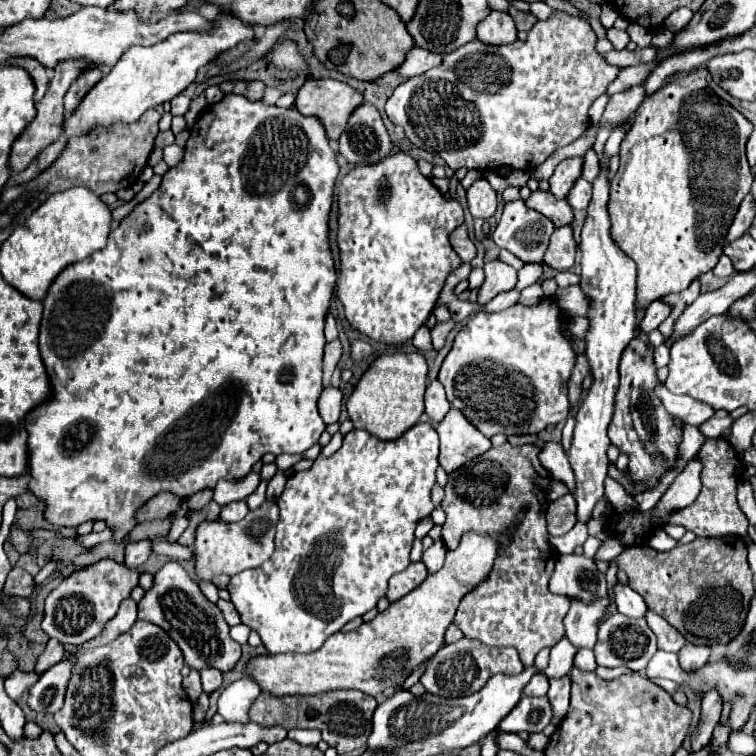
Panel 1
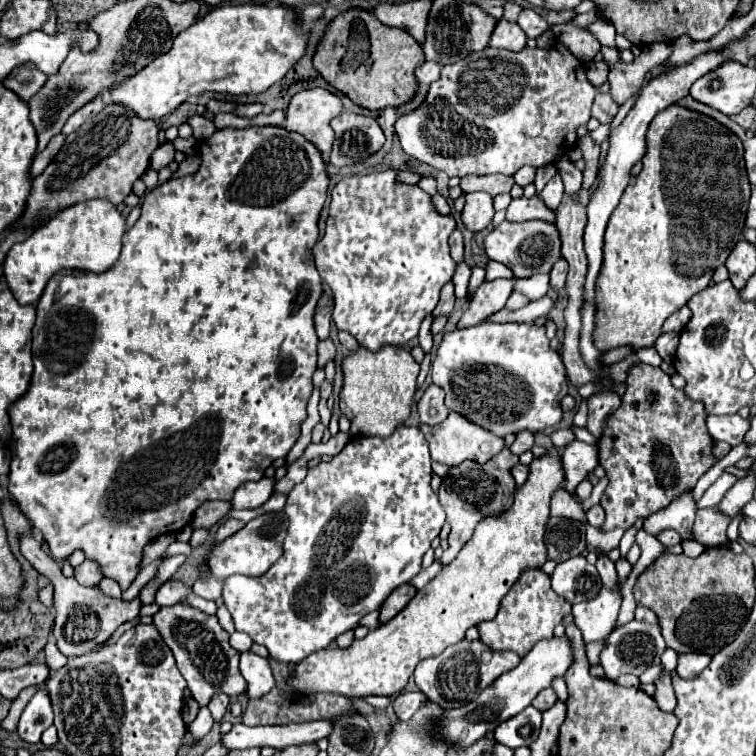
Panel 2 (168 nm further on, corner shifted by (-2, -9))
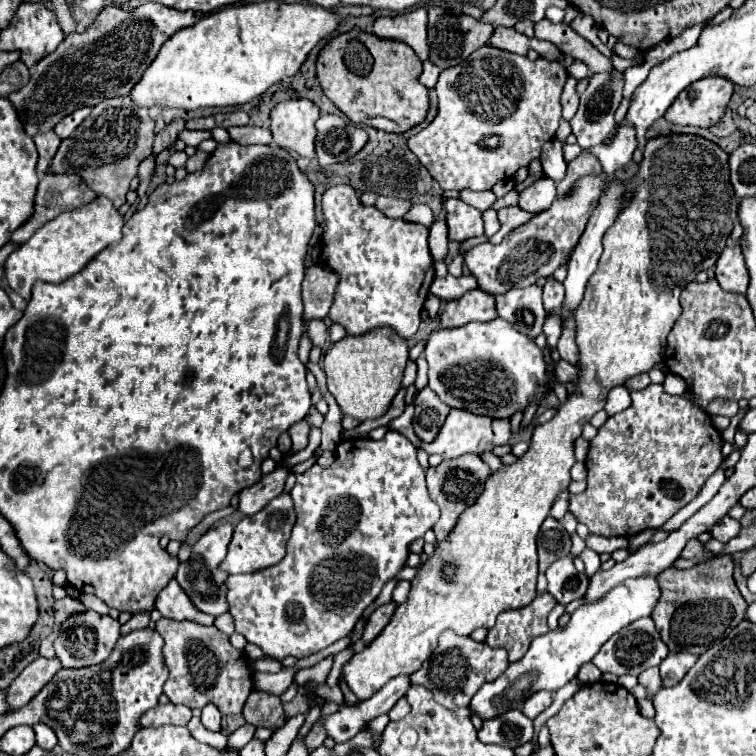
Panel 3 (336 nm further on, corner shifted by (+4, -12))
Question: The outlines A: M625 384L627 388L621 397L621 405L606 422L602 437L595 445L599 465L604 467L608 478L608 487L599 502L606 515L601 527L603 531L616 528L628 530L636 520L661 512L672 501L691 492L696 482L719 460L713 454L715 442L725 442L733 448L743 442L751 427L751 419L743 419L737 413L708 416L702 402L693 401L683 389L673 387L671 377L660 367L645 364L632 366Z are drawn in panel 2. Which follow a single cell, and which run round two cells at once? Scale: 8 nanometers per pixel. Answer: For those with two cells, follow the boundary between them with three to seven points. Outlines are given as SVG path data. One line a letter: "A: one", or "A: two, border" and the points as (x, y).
A: two, border (709, 416), (705, 420), (705, 424), (709, 435), (715, 441)

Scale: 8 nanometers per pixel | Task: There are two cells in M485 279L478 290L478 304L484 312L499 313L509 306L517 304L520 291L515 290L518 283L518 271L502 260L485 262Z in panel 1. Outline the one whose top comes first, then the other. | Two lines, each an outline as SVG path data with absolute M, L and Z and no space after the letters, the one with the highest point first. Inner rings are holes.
M502 260L485 262L483 266L485 279L478 290L478 304L487 304L493 296L507 290L513 290L518 283L518 271Z
M515 289L499 292L499 294L493 296L492 300L488 301L487 304L483 304L482 309L488 313L502 312L505 308L517 304L520 296L520 291Z

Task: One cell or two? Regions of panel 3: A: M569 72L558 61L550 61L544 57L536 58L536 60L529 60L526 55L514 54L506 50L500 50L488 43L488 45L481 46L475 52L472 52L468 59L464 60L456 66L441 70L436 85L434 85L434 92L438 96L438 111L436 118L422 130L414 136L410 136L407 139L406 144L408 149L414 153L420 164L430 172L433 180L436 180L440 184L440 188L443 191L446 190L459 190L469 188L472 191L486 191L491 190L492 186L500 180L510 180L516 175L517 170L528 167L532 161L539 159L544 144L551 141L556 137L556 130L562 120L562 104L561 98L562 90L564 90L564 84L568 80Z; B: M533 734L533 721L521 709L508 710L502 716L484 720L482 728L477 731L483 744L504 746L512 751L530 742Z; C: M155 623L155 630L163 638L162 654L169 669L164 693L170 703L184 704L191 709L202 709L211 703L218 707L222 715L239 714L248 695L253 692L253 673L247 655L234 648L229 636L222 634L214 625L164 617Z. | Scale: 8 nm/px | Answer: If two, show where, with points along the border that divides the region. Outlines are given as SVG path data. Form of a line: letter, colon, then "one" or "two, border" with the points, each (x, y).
A: one
B: one
C: one

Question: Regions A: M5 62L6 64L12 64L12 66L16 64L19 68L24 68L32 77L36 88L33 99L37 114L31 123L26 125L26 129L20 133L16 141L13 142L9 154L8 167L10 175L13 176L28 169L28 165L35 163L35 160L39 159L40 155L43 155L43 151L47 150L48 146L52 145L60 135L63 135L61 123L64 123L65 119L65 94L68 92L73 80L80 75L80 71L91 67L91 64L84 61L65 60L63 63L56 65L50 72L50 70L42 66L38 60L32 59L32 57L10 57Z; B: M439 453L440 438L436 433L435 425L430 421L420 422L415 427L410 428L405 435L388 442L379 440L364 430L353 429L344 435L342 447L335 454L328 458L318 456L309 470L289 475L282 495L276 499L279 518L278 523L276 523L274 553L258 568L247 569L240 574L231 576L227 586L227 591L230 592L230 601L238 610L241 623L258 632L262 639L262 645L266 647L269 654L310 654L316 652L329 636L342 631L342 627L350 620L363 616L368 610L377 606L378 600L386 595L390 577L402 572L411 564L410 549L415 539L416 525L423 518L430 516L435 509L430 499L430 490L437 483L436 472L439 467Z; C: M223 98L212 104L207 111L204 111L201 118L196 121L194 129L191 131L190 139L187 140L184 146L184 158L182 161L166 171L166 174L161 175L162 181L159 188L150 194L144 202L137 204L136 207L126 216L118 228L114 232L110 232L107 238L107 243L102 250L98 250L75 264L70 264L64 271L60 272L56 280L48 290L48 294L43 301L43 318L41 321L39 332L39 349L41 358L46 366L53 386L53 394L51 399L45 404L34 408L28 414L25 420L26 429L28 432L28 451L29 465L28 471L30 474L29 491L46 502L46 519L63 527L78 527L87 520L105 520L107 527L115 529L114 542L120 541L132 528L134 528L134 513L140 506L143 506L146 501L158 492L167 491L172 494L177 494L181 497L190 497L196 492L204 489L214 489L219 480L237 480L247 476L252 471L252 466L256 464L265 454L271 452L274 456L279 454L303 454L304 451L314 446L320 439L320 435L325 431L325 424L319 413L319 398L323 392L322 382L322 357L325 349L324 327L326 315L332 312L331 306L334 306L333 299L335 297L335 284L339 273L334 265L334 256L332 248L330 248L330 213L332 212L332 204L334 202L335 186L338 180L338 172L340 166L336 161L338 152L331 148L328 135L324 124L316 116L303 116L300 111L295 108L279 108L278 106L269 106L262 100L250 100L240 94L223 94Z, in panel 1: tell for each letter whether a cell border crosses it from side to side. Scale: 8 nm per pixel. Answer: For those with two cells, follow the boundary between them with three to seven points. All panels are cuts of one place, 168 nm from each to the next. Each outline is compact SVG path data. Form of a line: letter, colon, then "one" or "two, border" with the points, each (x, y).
A: two, border (51, 72), (45, 94), (35, 103)
B: one
C: one

